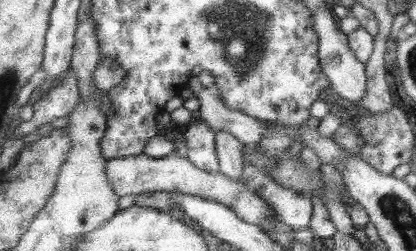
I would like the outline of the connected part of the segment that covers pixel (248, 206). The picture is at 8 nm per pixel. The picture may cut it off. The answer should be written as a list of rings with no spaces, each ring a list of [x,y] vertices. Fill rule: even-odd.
[[[172,153],[163,159],[153,159],[145,154],[116,158],[108,161],[105,168],[110,185],[120,197],[124,197],[124,195],[148,195],[153,192],[181,192],[228,205],[240,219],[246,223],[258,225],[263,230],[266,229],[266,225],[274,225],[280,221],[276,211],[270,207],[267,201],[248,189],[243,180],[234,181],[221,171],[218,173],[204,171],[190,162],[185,154]]]

